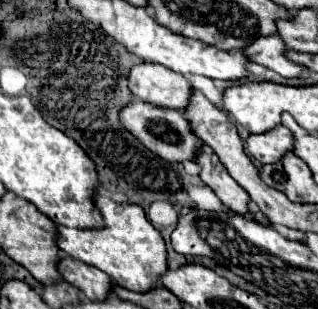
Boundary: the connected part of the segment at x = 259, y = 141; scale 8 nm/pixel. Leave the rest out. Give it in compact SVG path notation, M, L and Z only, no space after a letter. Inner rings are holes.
M276 126L264 134L250 134L244 148L260 164L270 164L282 158L286 150L292 150L292 134L286 126Z

